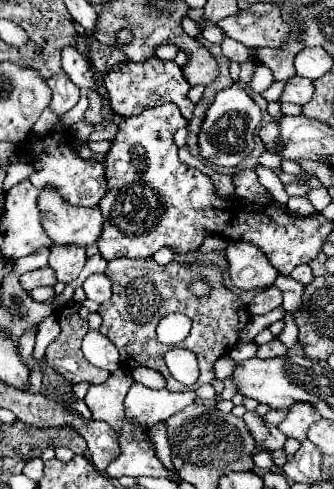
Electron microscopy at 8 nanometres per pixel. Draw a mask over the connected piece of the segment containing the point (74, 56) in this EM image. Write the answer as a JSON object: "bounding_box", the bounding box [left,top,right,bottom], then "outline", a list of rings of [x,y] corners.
{"bounding_box":[62,46,98,90],"outline":[[[66,46],[62,50],[62,68],[64,72],[70,76],[70,80],[78,86],[78,88],[90,88],[90,90],[98,90],[98,80],[94,78],[94,68],[88,62],[86,56],[82,56],[76,48]]]}

